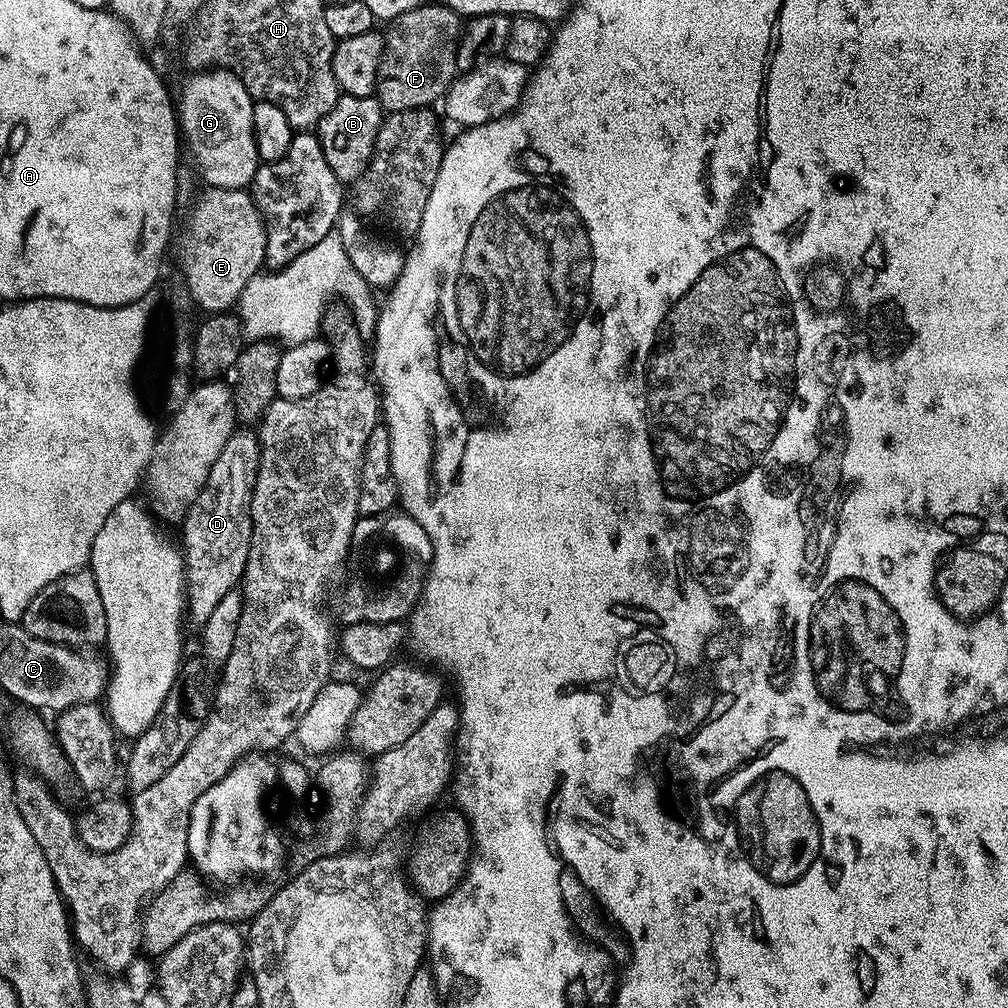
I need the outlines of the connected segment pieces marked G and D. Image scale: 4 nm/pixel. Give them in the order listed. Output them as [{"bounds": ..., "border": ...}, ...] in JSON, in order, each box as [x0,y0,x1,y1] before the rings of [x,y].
[{"bounds":[178,68,262,189],"border":[[[227,68],[196,70],[191,75],[180,96],[178,92],[178,123],[183,147],[187,155],[188,152],[192,155],[195,171],[207,187],[247,189],[262,163],[254,142],[252,95]]]},{"bounds":[183,432,260,626],"border":[[[233,432],[222,454],[214,462],[198,498],[183,521],[184,574],[186,577],[186,612],[196,626],[202,626],[214,606],[243,581],[252,537],[252,488],[260,468],[260,441],[257,433]]]}]

